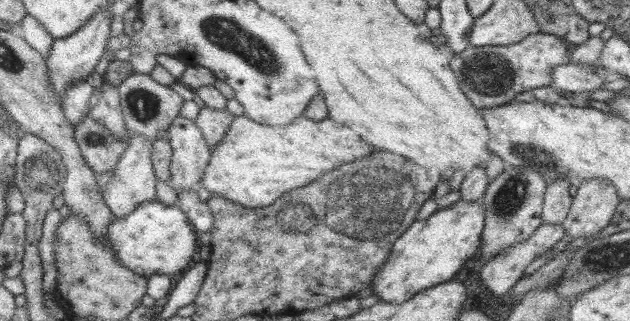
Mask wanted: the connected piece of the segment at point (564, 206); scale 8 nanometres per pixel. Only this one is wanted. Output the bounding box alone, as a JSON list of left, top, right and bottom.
[542,178,573,224]

